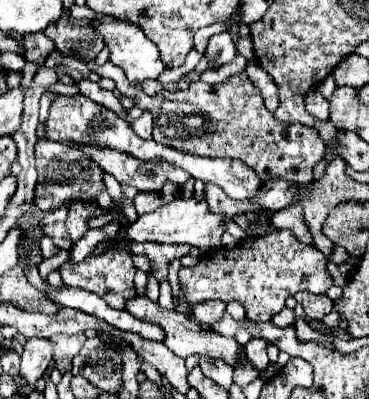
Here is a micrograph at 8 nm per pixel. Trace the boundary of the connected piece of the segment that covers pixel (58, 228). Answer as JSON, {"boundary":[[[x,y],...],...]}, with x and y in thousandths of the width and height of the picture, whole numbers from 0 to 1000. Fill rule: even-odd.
{"boundary":[[[141,564],[141,569],[114,569],[114,584],[119,589],[130,589],[152,614],[163,614],[168,624],[190,624],[195,619],[195,604],[184,604],[184,584],[179,584],[179,569],[173,564]],[[130,579],[141,579],[141,584],[130,584]]]}

